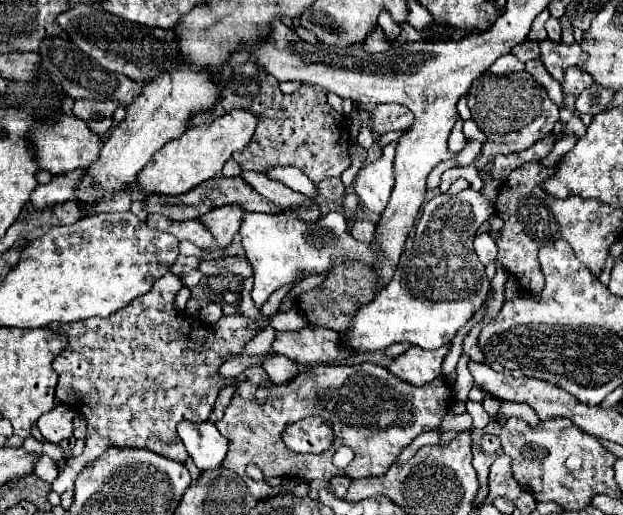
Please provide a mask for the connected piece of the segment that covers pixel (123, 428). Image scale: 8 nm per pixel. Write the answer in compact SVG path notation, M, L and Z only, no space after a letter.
M168 273L164 279L154 283L154 289L144 293L140 299L132 301L128 307L116 311L108 319L86 319L80 323L52 323L50 329L68 335L68 347L54 361L54 371L58 373L56 397L58 401L74 401L78 413L86 417L88 433L86 447L82 455L70 457L66 461L66 469L54 479L52 491L62 495L68 489L74 489L74 481L78 473L94 459L98 459L106 449L148 449L158 455L170 457L174 461L184 463L188 453L182 441L176 435L176 425L182 419L202 423L210 417L214 401L220 389L226 383L234 383L234 379L218 377L218 367L232 353L240 353L244 343L254 337L254 319L246 317L222 317L218 323L202 323L200 319L176 315L174 297L182 289L182 281Z

